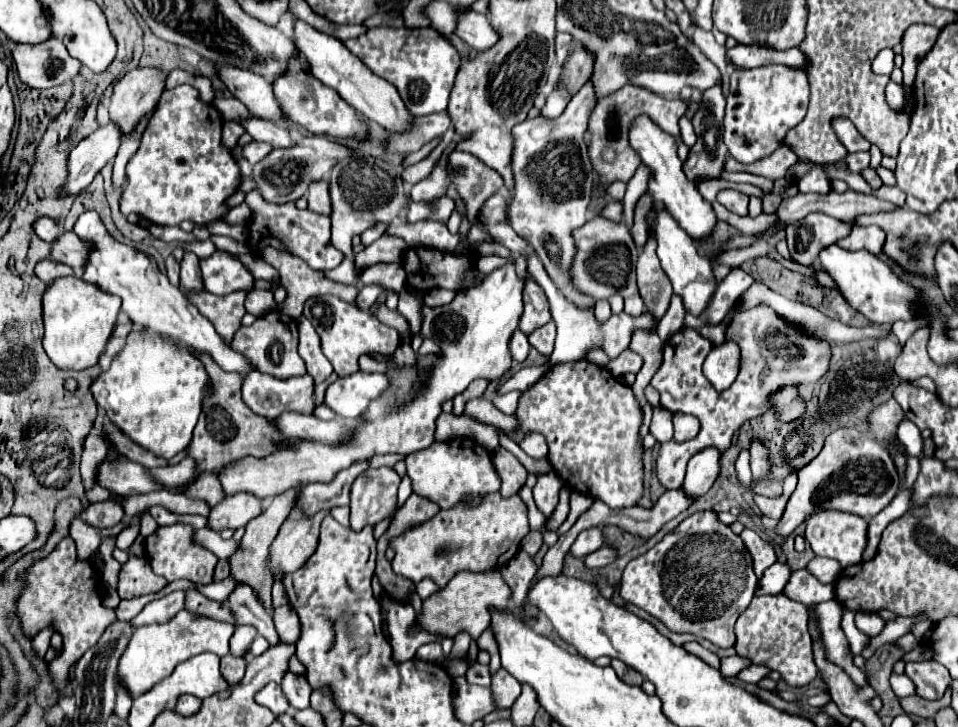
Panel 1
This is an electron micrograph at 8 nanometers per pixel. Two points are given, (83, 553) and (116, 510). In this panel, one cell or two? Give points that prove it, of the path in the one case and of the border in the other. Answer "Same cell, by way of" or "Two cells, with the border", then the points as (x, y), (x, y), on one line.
Two cells, with the border (77, 518), (81, 519), (85, 524), (91, 525), (92, 527), (95, 527), (99, 530), (111, 530), (112, 527), (118, 526), (121, 522), (123, 522)

